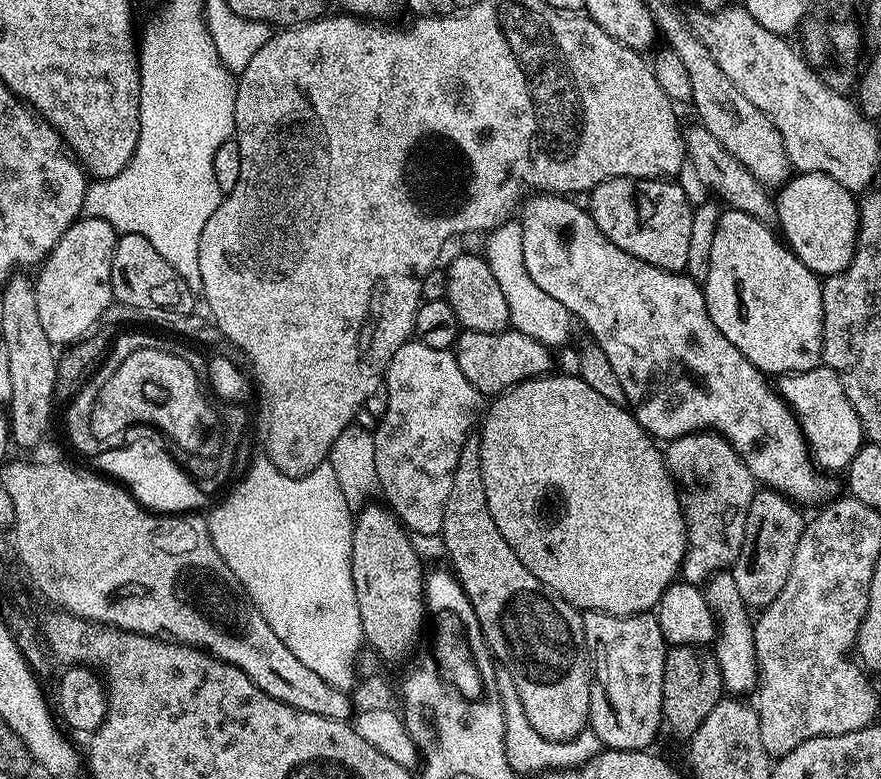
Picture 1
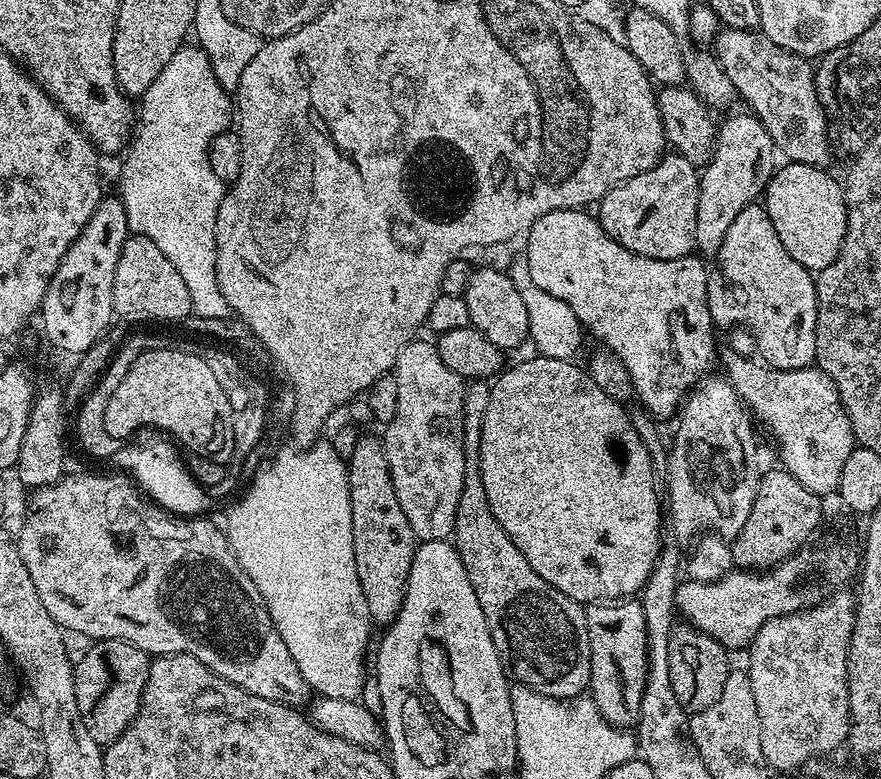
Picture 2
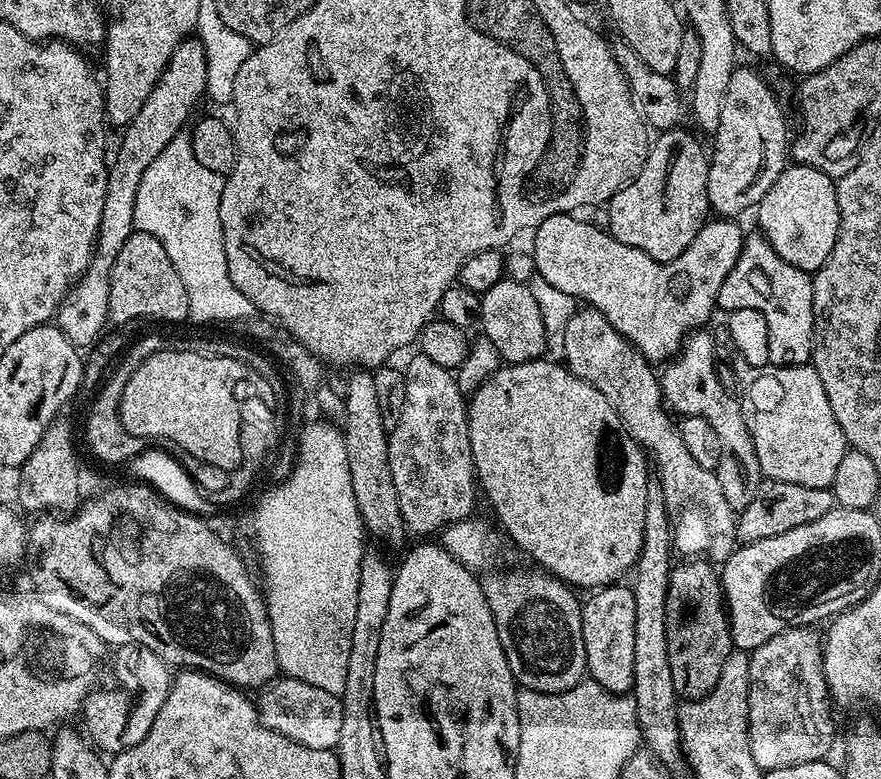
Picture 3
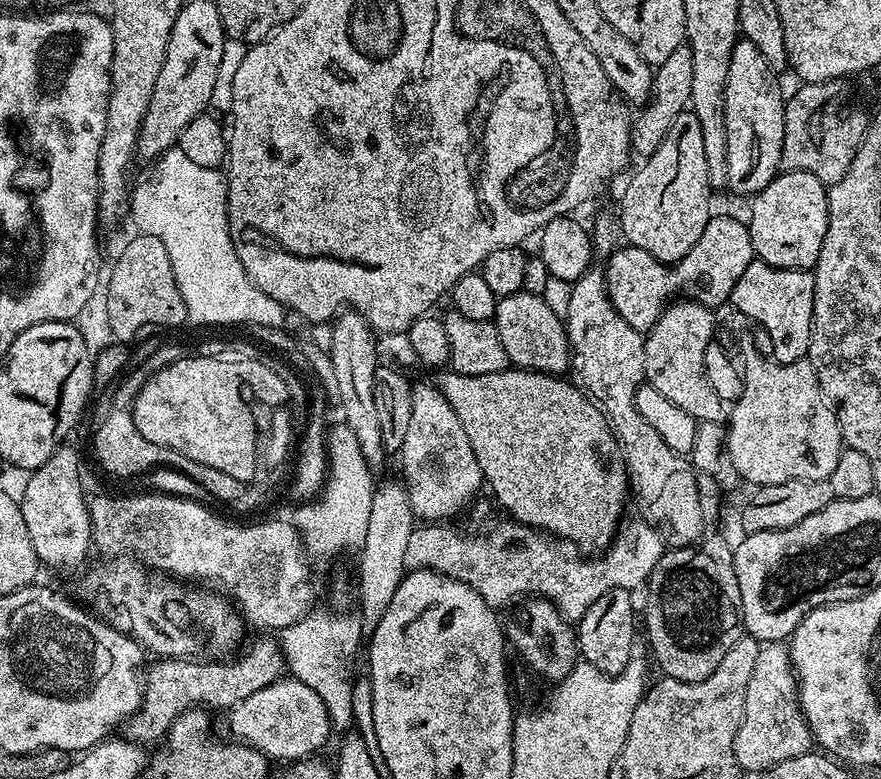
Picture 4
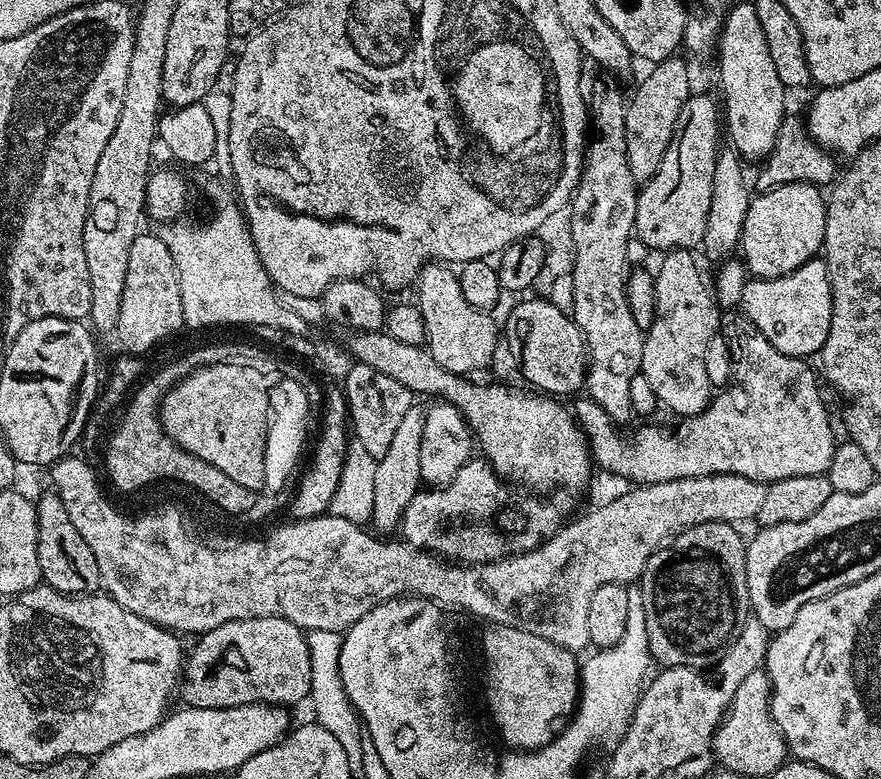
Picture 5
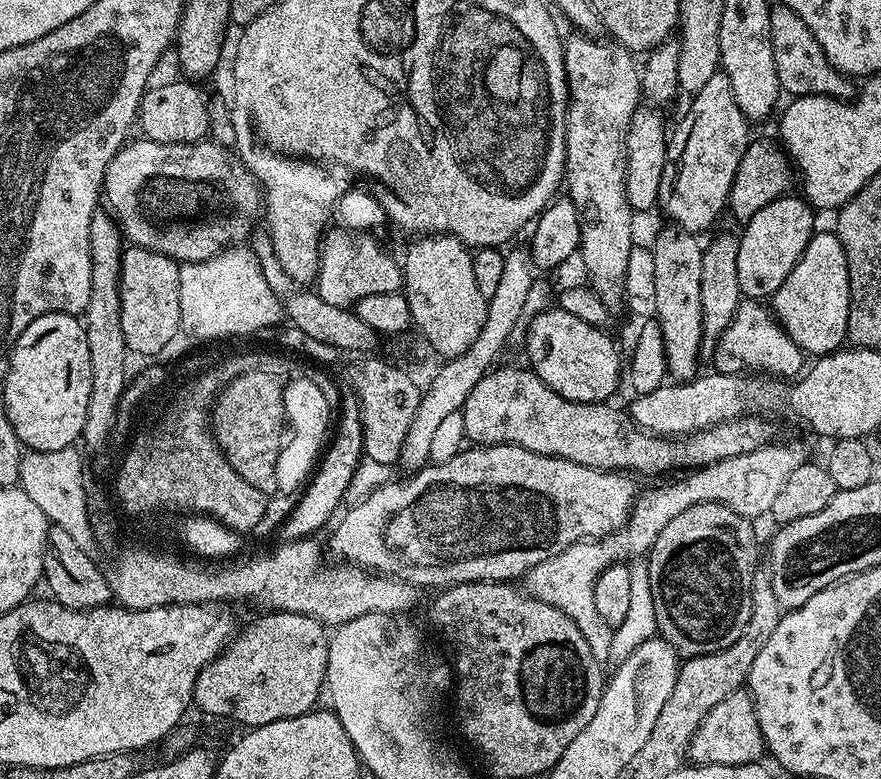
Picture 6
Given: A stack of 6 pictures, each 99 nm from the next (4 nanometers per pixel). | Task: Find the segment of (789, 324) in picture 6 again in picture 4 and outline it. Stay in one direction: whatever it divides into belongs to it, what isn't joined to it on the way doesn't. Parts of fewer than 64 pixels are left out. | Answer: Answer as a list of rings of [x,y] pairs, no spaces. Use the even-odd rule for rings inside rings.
[[[753,259],[750,266],[738,278],[738,286],[734,286],[731,303],[746,314],[749,321],[758,323],[764,327],[768,340],[772,343],[771,359],[777,364],[789,364],[795,360],[803,360],[807,357],[810,346],[810,334],[812,333],[812,311],[814,310],[814,282],[815,275],[808,270],[797,270],[794,268],[772,268],[763,264],[761,260]]]

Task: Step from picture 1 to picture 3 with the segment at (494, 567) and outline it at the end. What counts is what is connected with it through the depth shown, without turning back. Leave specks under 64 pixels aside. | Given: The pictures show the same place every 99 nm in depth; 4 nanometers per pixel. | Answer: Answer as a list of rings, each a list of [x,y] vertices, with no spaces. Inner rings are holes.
[[[543,570],[532,571],[536,572],[496,572],[493,576],[485,575],[482,583],[486,602],[490,602],[494,626],[498,626],[498,642],[502,642],[506,662],[517,685],[535,692],[565,692],[585,679],[588,666],[582,638],[582,604],[579,599],[576,601],[577,593],[569,585]]]

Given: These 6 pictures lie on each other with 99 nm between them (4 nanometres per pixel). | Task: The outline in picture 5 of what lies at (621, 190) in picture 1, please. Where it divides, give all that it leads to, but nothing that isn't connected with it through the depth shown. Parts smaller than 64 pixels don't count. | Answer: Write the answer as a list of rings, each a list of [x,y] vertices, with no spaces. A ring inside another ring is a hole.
[[[692,94],[682,114],[678,114],[678,126],[672,135],[670,146],[662,158],[662,166],[649,180],[643,181],[636,193],[636,230],[635,239],[641,240],[648,248],[657,248],[660,254],[670,252],[673,248],[689,250],[703,245],[706,230],[706,214],[710,214],[710,194],[714,194],[714,162],[722,147],[722,112],[708,96]]]

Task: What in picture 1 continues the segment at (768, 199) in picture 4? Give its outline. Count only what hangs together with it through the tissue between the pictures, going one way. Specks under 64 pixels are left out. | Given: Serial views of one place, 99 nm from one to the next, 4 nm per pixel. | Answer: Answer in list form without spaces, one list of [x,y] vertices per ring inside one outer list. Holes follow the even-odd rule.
[[[821,172],[793,175],[779,192],[780,196],[775,197],[775,223],[780,224],[779,231],[788,247],[817,276],[838,275],[856,252],[856,235],[860,233],[857,197],[846,190],[846,186]]]

